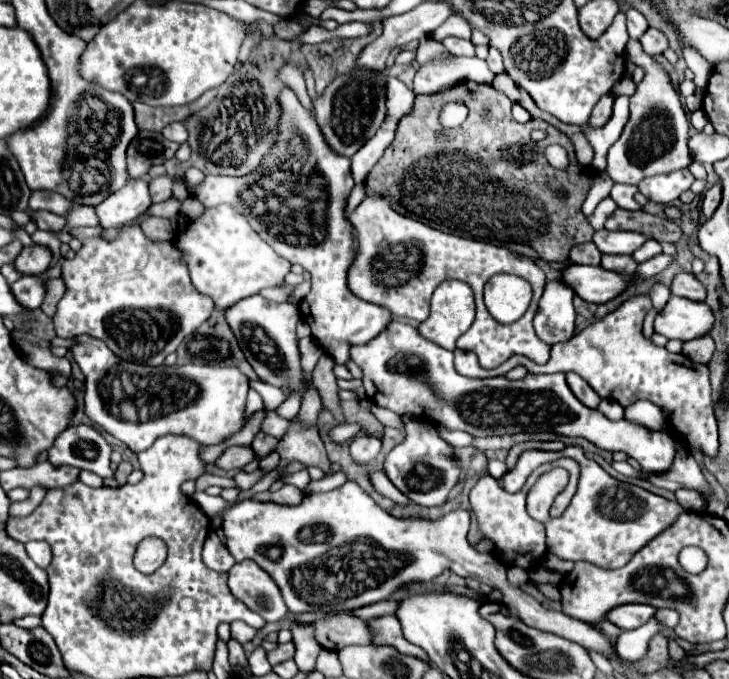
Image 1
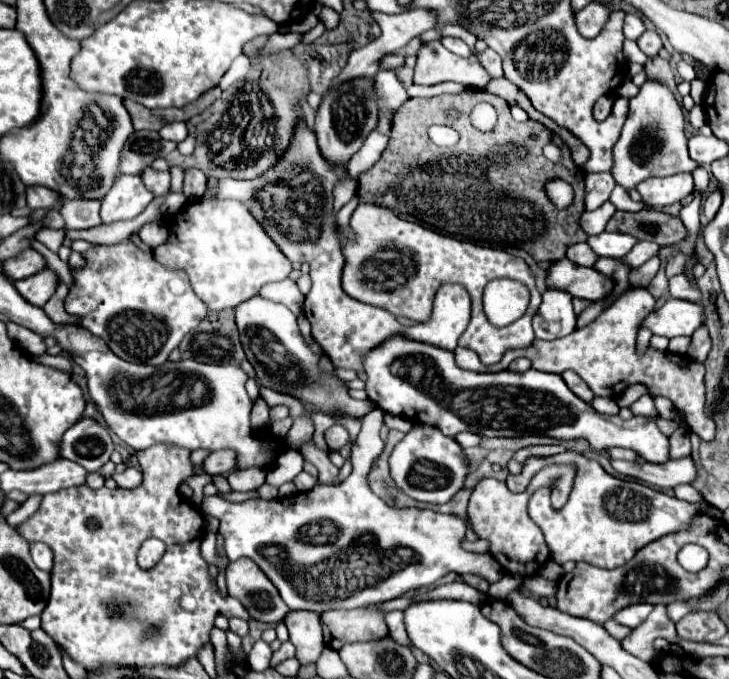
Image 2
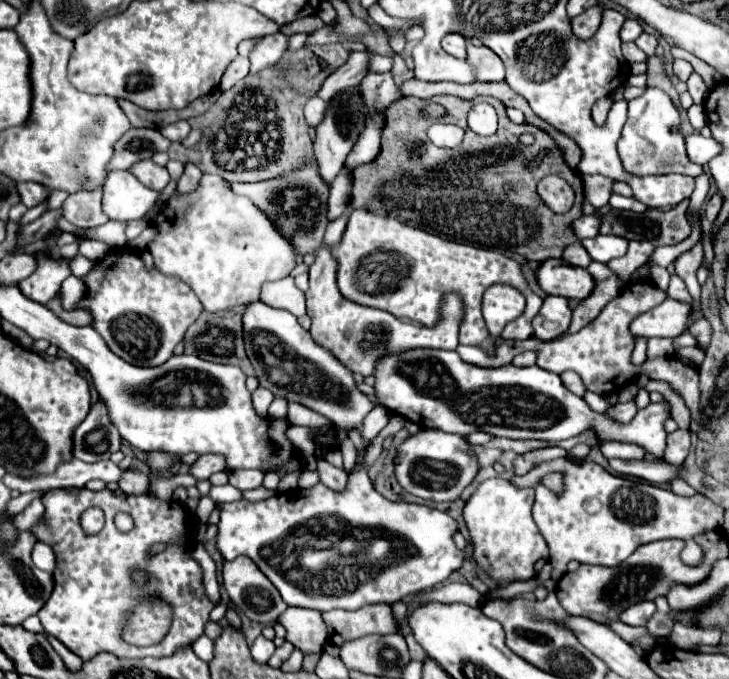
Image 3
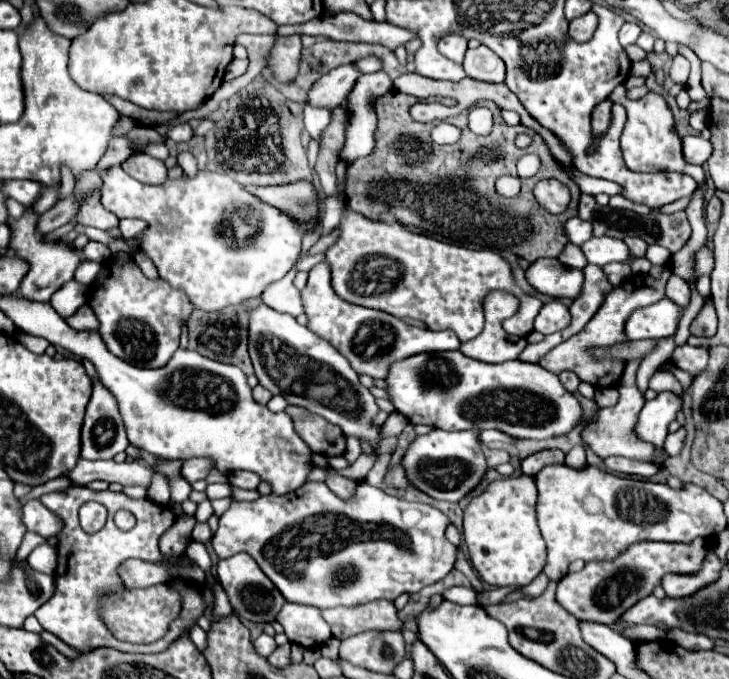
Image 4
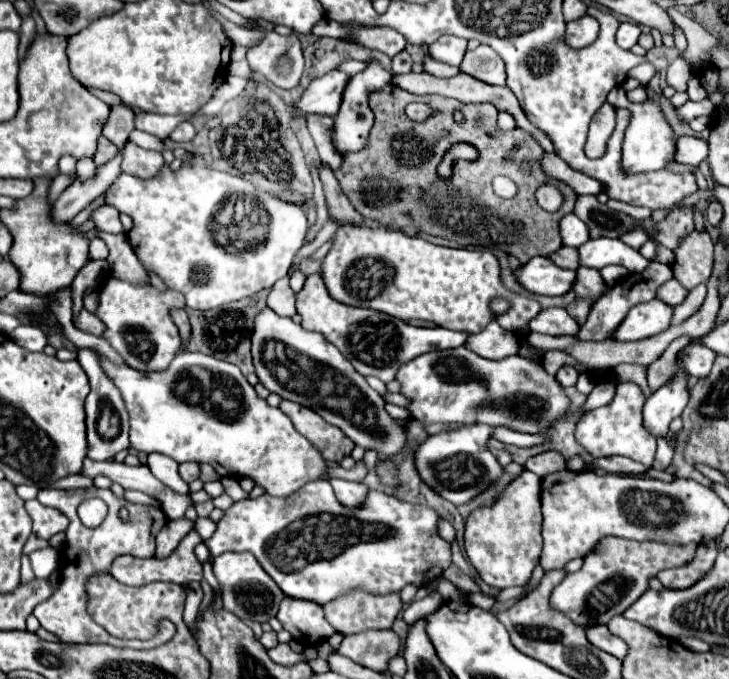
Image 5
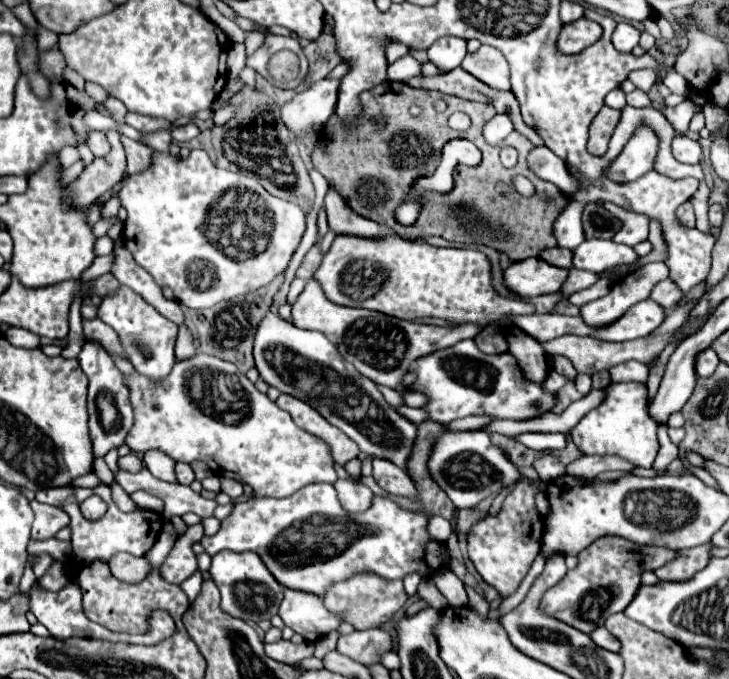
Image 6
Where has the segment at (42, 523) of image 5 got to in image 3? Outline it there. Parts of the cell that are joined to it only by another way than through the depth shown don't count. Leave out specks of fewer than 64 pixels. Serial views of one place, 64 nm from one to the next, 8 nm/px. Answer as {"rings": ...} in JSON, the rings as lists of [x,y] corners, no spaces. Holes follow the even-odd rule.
{"rings":[[[32,500],[20,514],[16,514],[18,530],[32,530],[44,518],[44,504],[40,500]]]}

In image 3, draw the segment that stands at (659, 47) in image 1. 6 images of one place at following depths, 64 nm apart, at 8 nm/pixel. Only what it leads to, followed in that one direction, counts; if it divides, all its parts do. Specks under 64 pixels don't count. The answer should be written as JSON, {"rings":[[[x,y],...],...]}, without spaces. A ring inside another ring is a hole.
{"rings":[[[642,32],[642,34],[636,38],[636,46],[638,46],[640,50],[644,50],[648,56],[654,56],[656,44],[658,44],[656,36],[652,36],[652,34],[646,34],[646,32]]]}

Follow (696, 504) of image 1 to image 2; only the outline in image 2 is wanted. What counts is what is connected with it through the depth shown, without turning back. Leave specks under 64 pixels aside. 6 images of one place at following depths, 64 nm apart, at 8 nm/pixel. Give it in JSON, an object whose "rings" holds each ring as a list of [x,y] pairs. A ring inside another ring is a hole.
{"rings":[[[680,484],[674,488],[674,494],[680,498],[680,500],[686,500],[686,502],[698,502],[700,500],[700,492],[690,486],[690,484]]]}

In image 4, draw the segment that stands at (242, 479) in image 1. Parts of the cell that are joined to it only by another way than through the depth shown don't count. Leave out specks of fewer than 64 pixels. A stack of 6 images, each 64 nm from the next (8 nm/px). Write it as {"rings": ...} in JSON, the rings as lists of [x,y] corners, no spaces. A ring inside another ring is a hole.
{"rings":[[[234,472],[228,476],[228,480],[238,486],[238,488],[246,488],[246,490],[256,490],[260,478],[254,472]]]}

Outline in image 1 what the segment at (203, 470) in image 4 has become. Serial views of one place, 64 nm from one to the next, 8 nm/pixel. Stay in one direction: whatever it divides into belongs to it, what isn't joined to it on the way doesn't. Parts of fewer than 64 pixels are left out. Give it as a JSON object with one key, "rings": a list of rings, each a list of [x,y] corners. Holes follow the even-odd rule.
{"rings":[[[230,446],[226,448],[218,458],[216,466],[222,470],[242,470],[248,462],[254,460],[254,450],[252,448],[242,448],[242,446]]]}

